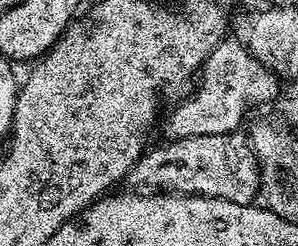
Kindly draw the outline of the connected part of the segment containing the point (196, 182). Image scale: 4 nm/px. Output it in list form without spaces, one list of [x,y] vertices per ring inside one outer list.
[[[243,130],[230,133],[214,133],[206,137],[186,137],[161,142],[161,147],[153,146],[145,150],[139,161],[132,166],[127,186],[143,189],[148,193],[175,193],[177,195],[205,195],[238,205],[252,205],[257,202],[260,193],[260,162],[252,148],[249,136]]]

